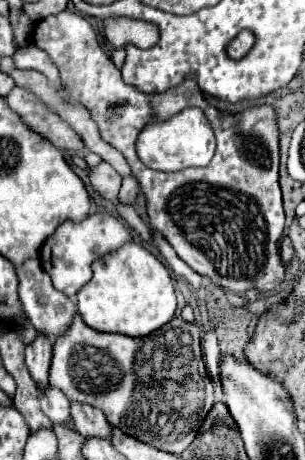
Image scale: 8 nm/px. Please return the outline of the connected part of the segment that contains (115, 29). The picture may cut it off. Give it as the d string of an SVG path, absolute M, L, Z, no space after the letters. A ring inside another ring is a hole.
M105 19L105 37L115 49L133 45L137 49L149 49L157 43L159 31L155 25L135 19Z

